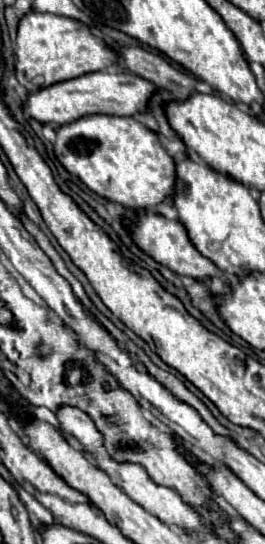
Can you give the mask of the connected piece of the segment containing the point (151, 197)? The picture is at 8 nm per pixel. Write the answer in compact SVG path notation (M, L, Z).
M88 114L62 124L56 128L54 154L58 162L92 192L124 208L152 208L174 192L174 160L160 146L154 132L134 118Z

